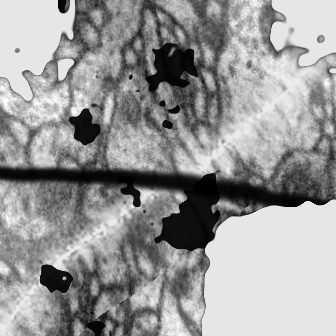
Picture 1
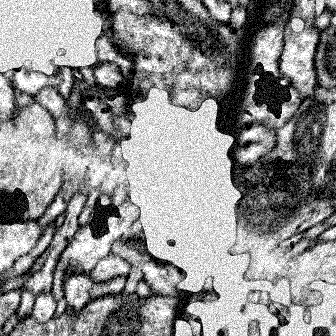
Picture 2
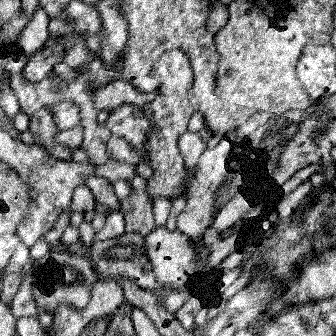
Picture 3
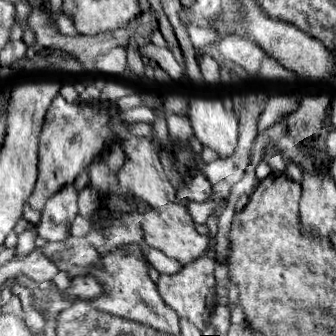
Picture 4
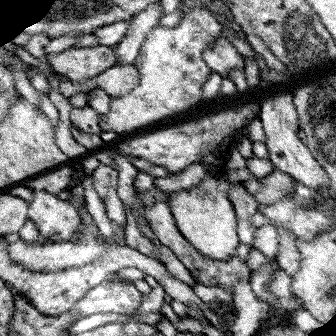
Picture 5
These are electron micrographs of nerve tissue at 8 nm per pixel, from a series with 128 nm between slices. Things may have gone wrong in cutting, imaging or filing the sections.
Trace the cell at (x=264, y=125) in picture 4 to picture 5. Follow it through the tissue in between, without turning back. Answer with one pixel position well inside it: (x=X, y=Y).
(x=96, y=205)

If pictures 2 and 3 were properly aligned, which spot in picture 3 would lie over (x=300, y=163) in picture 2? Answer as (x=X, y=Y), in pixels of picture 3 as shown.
(x=281, y=128)

